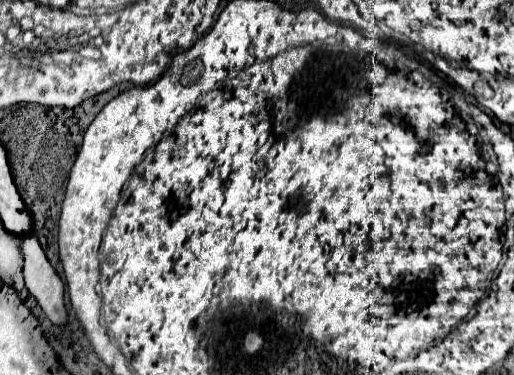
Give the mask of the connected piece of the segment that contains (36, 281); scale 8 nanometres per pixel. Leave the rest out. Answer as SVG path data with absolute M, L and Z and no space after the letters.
M32 233L20 235L20 251L24 257L22 273L28 293L38 301L44 315L56 323L66 323L64 307L64 283L48 263L38 239Z

